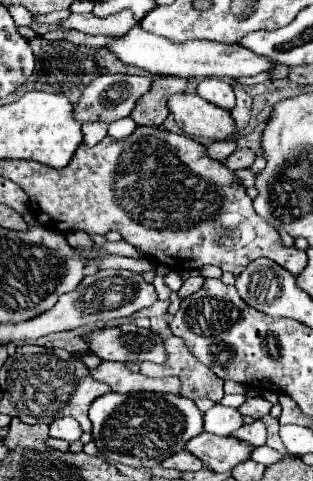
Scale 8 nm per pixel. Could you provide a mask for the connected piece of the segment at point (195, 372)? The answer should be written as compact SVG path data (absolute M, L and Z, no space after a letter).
M169 336L163 338L163 346L167 352L165 364L141 362L141 374L151 378L163 376L179 376L183 382L183 396L195 398L209 398L213 402L221 402L223 398L223 380L215 376L207 366L203 366L181 342L181 338Z

